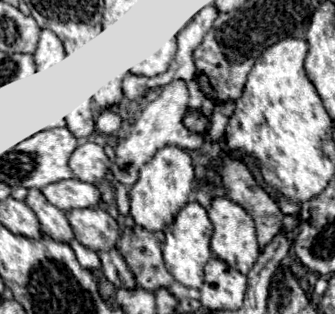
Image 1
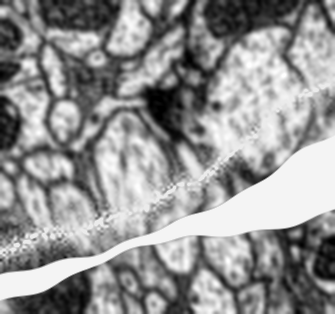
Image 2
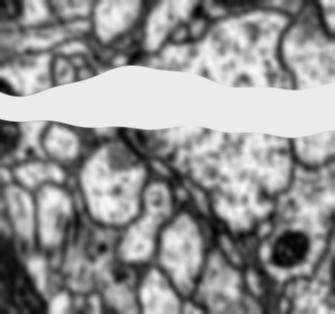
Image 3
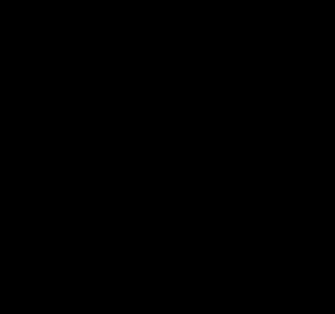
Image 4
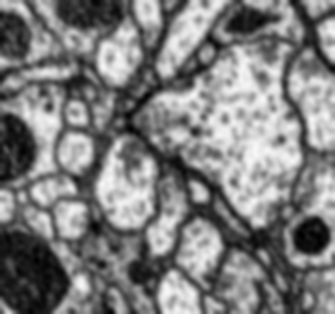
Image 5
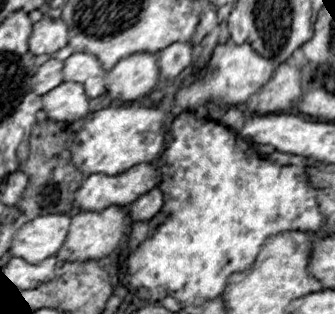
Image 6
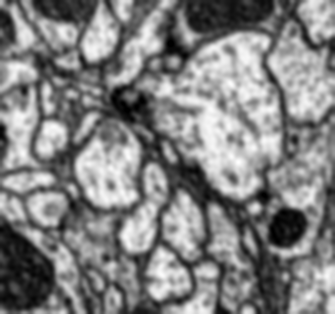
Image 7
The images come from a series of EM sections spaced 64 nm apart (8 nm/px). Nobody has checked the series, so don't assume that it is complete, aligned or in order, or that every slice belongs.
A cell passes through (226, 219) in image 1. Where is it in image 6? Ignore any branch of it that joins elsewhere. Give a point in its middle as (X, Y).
(90, 237)

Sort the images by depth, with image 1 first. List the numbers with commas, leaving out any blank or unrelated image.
1, 2, 7, 3, 5, 6

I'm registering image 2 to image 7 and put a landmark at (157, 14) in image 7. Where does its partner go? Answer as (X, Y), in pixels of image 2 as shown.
(182, 14)

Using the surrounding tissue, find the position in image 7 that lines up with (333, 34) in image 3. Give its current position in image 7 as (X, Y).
(312, 51)

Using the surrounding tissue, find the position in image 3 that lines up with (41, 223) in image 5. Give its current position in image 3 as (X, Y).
(22, 218)

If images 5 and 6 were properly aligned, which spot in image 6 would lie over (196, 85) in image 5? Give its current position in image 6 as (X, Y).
(246, 160)

